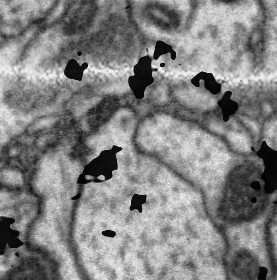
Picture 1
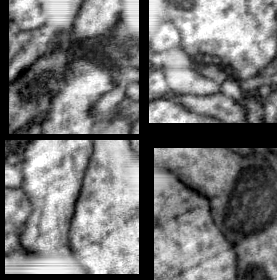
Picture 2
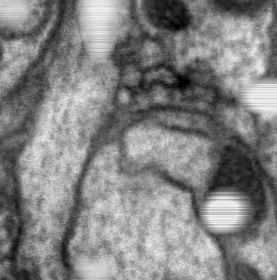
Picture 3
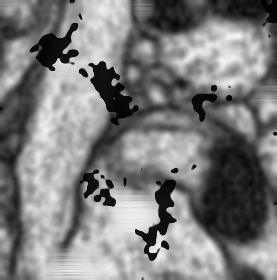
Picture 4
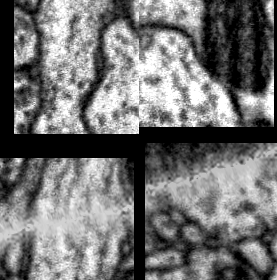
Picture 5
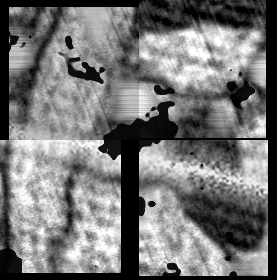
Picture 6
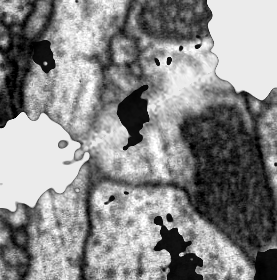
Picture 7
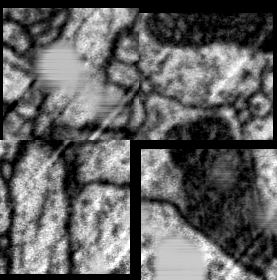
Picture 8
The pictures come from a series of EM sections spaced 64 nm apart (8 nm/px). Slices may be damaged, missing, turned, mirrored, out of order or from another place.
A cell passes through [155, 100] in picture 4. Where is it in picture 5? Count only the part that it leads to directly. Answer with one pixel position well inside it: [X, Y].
[163, 226]

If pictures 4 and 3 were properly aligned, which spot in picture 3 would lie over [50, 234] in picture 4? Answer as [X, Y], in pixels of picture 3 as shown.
[50, 234]

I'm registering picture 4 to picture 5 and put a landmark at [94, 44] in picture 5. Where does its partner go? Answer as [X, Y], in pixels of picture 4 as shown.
[72, 194]

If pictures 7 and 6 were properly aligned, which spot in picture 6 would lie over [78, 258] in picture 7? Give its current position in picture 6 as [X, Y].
[58, 258]

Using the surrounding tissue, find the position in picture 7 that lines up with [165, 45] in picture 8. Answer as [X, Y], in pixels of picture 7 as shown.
[161, 38]

